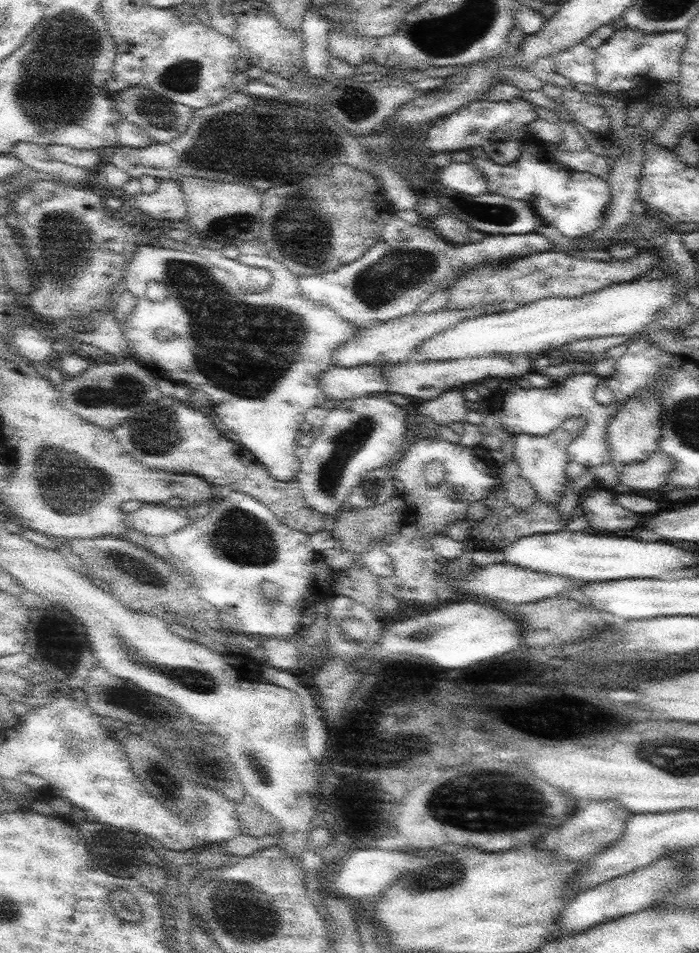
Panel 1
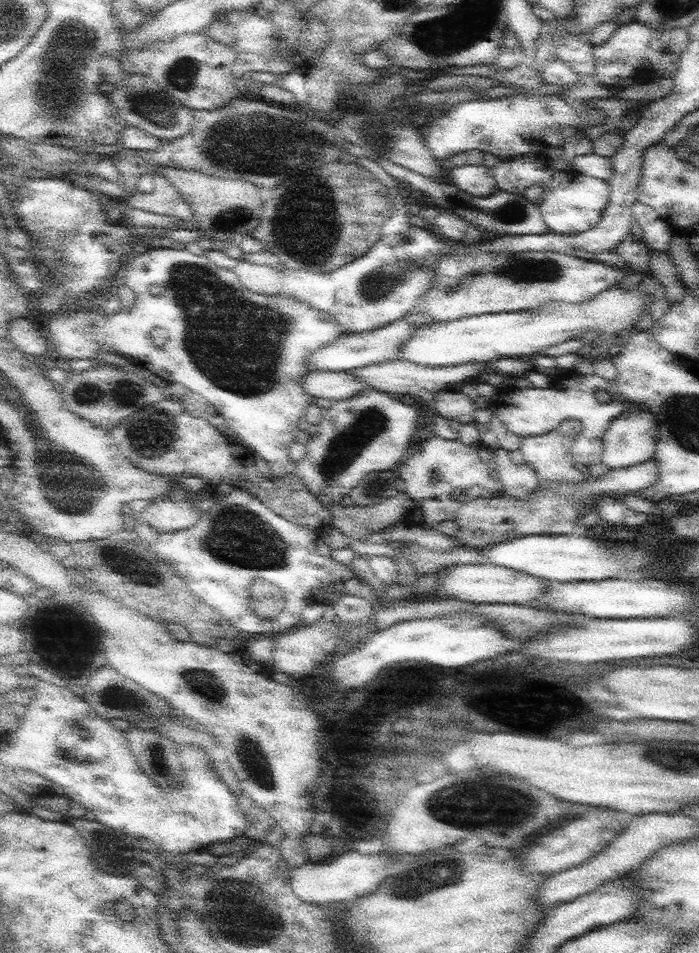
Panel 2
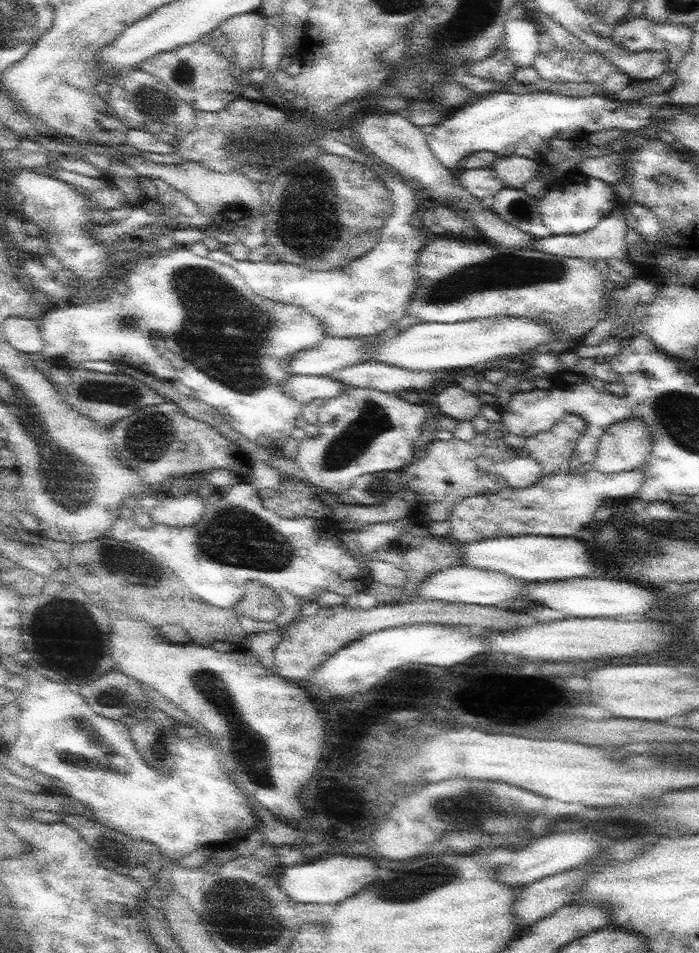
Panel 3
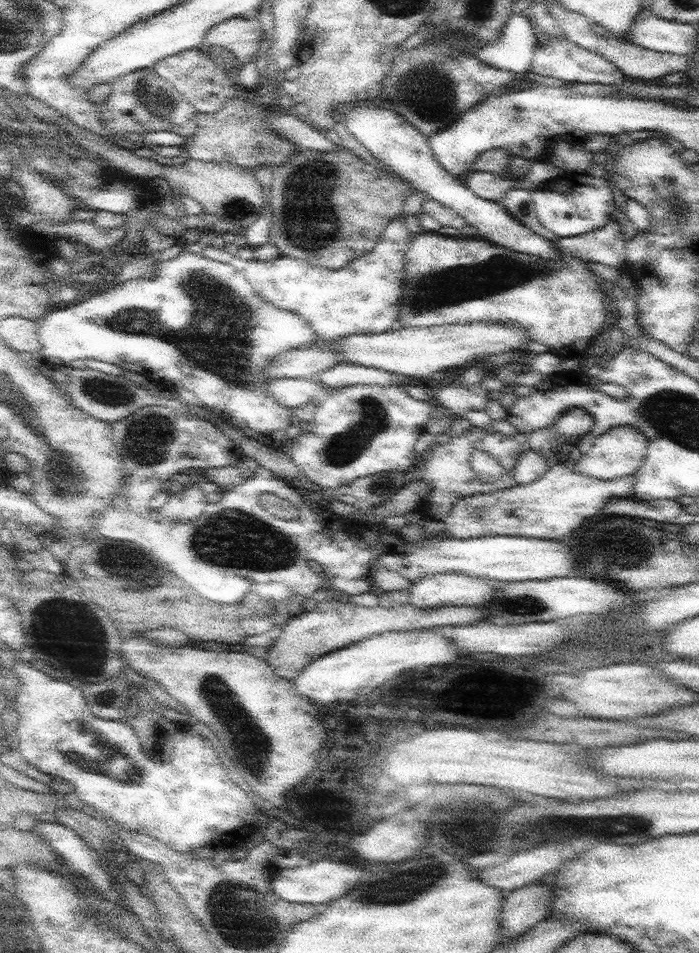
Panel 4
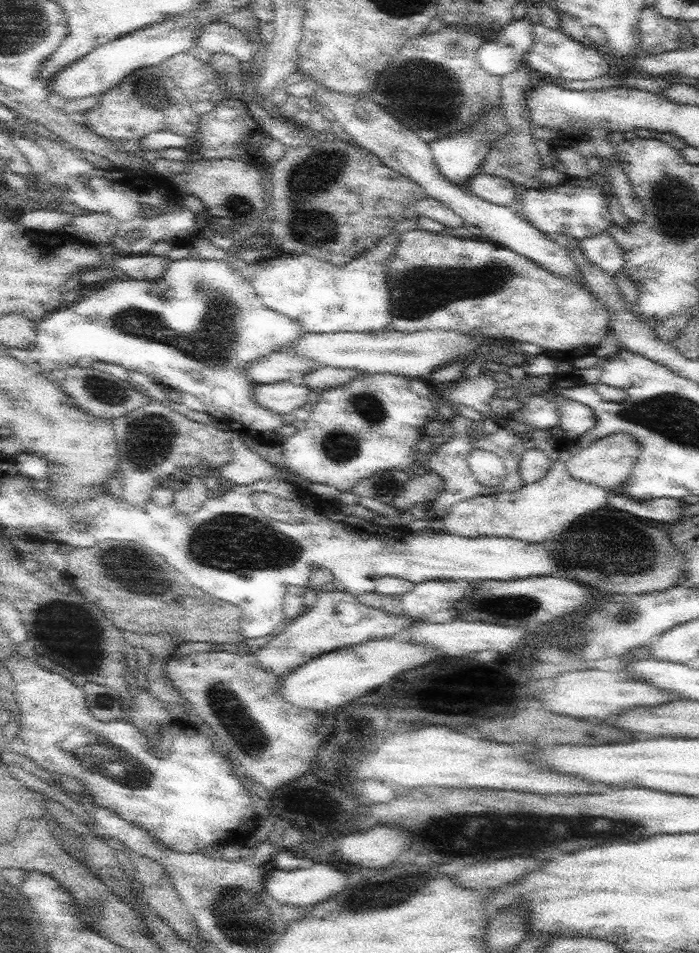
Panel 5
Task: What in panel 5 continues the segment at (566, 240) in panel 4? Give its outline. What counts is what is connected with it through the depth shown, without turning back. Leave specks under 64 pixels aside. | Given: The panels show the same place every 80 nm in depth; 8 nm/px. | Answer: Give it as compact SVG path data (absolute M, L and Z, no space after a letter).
M610 231L579 239L579 247L586 258L608 274L615 275L622 272L626 264L624 251Z

